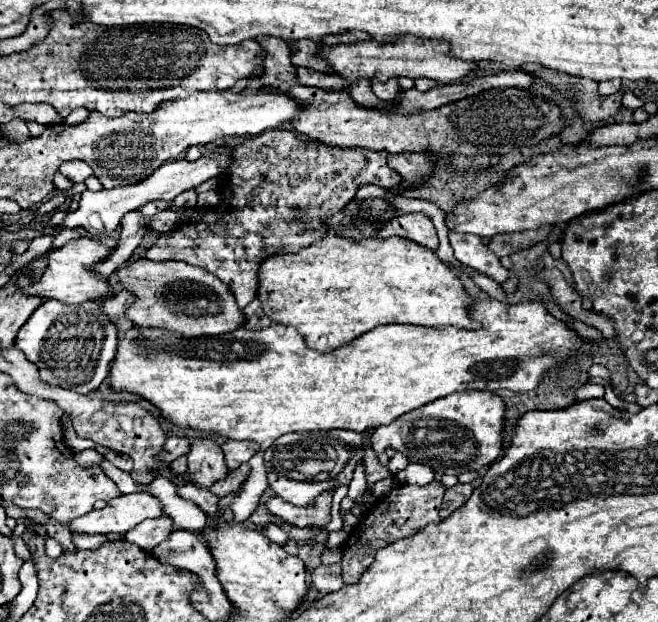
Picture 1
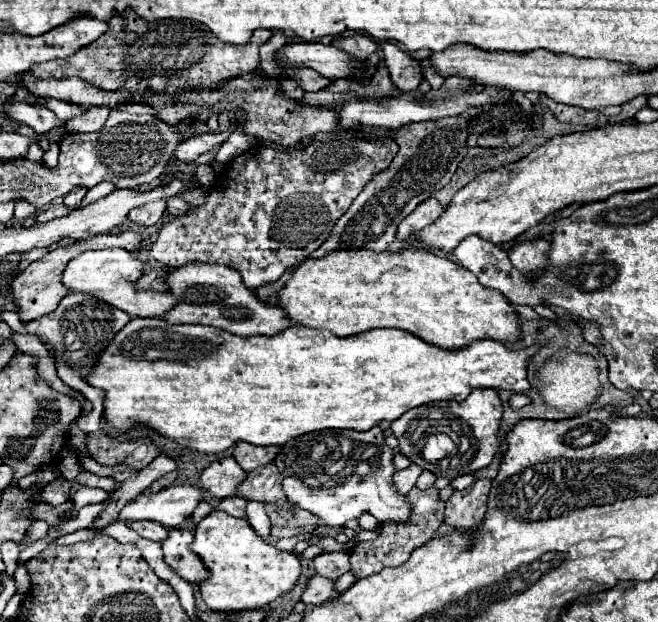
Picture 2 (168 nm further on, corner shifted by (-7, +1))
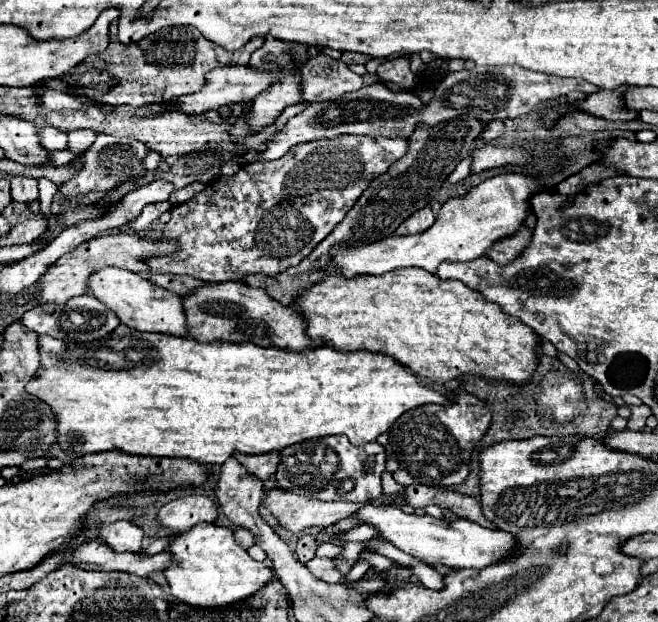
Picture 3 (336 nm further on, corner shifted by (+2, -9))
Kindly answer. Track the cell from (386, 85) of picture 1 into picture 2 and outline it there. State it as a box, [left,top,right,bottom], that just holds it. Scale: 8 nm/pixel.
[381,42,424,92]

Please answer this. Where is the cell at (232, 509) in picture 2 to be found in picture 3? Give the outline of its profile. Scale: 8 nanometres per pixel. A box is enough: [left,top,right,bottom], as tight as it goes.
[233,528,255,548]

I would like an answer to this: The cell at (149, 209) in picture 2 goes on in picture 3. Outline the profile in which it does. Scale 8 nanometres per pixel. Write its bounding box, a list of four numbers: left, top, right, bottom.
[127,202,171,232]

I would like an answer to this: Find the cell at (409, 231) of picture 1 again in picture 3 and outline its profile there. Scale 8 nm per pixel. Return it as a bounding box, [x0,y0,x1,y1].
[395,206,435,236]

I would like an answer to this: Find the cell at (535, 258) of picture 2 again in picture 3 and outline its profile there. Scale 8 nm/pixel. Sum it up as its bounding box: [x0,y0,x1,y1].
[487,224,531,266]

